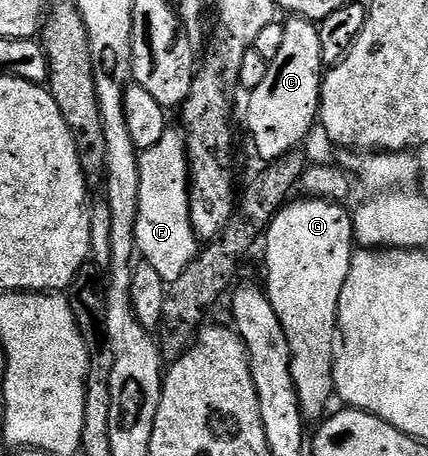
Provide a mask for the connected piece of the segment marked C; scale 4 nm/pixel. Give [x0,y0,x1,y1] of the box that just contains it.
[246,18,325,162]

